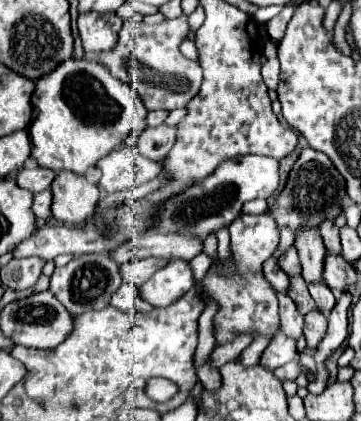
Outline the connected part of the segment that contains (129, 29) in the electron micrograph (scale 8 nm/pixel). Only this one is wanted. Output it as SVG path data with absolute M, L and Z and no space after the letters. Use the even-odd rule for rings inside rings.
M180 16L176 20L166 20L156 26L148 26L144 22L140 22L140 24L124 22L116 48L110 50L108 54L98 54L98 58L118 80L128 82L136 90L136 94L142 98L142 102L146 104L148 110L162 108L162 110L172 112L176 108L184 108L198 94L200 84L202 84L200 64L184 58L182 52L178 50L178 44L186 38L186 34L188 34L186 16ZM132 60L138 60L140 66L154 72L156 76L134 78L132 76ZM182 84L186 84L186 86L182 86Z

